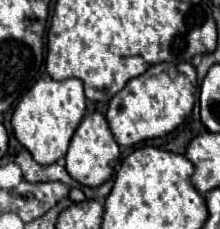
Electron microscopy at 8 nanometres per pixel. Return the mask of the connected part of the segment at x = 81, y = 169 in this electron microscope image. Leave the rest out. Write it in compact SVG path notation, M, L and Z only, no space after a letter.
M95 112L95 114L89 114L89 116L83 118L83 122L79 124L79 128L75 130L75 134L71 138L65 160L67 160L65 170L69 172L69 176L73 180L77 180L79 184L83 184L83 186L97 188L97 186L101 186L103 182L107 182L111 178L113 168L119 160L119 146L113 138L113 134L109 130L109 124L107 124L103 114Z

